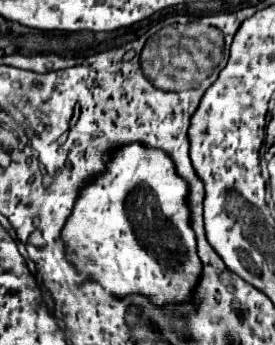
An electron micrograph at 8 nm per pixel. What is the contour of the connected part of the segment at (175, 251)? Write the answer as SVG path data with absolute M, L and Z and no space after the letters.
M140 144L118 148L108 170L98 174L84 190L80 190L80 198L64 226L66 252L82 272L82 280L92 278L120 298L138 292L156 304L188 300L200 278L200 258L196 254L196 238L190 228L186 194L186 182L176 174L174 162L164 152L146 150Z

